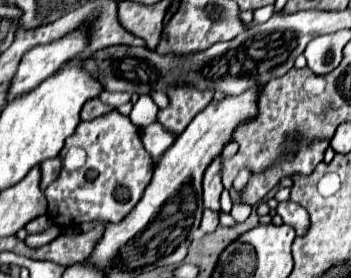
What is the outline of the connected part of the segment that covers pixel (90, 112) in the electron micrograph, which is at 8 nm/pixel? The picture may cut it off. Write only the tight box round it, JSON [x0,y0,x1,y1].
[81,98,113,120]

